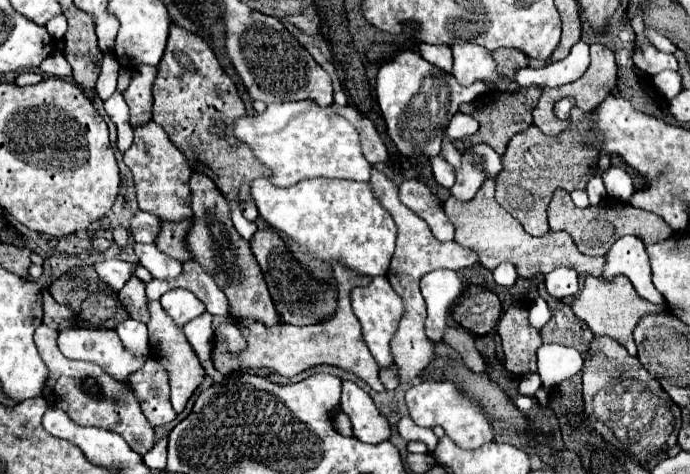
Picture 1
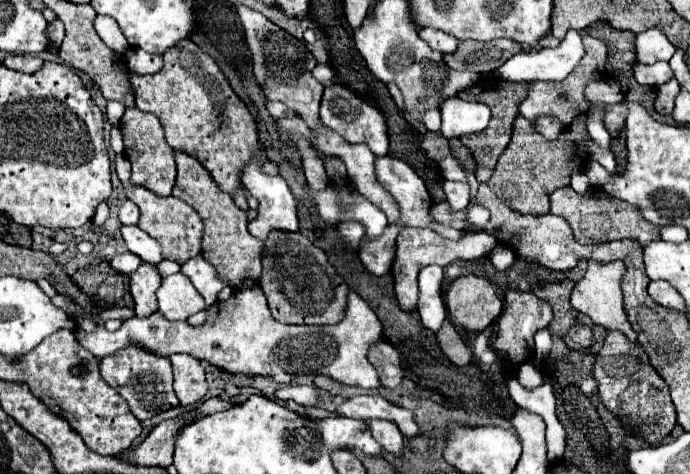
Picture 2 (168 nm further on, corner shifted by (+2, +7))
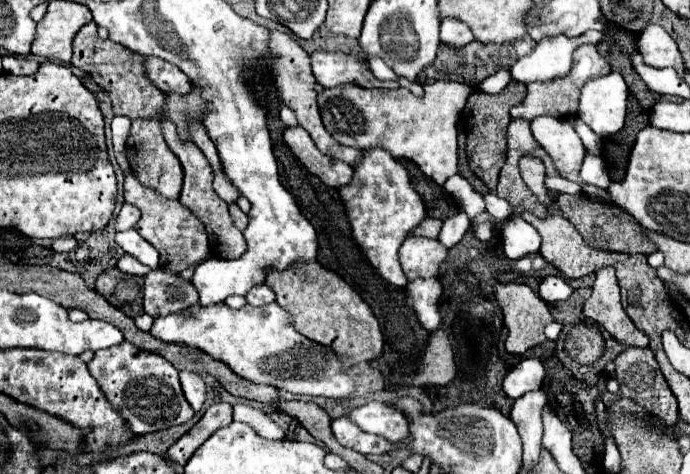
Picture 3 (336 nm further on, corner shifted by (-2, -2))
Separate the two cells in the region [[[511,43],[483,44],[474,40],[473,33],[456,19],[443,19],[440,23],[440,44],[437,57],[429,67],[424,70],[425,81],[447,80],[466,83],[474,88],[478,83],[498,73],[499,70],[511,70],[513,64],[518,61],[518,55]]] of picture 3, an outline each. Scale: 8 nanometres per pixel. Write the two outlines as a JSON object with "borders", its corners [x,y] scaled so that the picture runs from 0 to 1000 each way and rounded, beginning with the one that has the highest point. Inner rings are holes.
{"borders":[[[[652,38],[639,42],[638,93],[645,93],[645,97],[651,97],[657,105],[667,105],[686,86],[686,70],[671,49]]],[[[687,84],[684,91],[674,95],[667,105],[657,105],[645,93],[636,93],[633,105],[633,120],[622,141],[614,148],[613,167],[616,171],[648,169],[659,171],[665,175],[675,175],[687,186],[693,175],[710,162],[714,156],[722,154],[723,148],[736,146],[741,148],[743,135],[751,129],[751,116],[741,91],[707,91],[700,93]]]]}

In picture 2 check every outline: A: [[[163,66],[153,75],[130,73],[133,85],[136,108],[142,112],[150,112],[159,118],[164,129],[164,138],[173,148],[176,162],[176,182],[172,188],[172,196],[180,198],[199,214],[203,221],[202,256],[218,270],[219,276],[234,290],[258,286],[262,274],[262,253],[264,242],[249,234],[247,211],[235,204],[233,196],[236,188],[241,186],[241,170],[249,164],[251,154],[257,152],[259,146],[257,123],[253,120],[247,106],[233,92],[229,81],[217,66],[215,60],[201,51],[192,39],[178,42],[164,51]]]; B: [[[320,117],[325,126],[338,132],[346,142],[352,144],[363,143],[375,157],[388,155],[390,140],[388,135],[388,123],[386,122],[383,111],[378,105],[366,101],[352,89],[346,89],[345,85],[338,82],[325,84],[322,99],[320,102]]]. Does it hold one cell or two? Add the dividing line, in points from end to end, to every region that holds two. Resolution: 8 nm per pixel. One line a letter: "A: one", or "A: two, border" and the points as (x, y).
A: two, border (174, 151), (180, 149), (194, 157), (210, 173), (212, 179), (232, 196)
B: one

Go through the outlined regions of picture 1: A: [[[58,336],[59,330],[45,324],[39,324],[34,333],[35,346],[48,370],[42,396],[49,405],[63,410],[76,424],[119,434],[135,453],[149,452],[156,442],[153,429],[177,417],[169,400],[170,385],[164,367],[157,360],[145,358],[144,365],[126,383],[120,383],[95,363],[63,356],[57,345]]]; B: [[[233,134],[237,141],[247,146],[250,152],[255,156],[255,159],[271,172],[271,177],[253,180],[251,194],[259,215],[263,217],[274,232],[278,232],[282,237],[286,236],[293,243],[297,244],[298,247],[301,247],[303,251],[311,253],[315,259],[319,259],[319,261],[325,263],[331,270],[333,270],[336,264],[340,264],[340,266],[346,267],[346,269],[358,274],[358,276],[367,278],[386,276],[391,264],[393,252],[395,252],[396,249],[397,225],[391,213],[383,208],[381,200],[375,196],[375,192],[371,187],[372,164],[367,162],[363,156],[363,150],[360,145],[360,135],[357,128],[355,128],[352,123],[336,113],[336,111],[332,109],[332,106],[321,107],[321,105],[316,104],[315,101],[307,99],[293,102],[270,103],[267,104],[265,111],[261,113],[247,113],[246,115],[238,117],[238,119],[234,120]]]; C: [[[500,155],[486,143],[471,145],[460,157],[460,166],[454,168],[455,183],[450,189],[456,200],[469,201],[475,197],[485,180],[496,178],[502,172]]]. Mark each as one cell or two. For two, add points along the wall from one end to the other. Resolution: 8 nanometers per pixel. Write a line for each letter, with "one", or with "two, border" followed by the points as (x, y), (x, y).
A: two, border (126, 383), (138, 401), (143, 415), (154, 427)
B: two, border (268, 177), (276, 185), (289, 185), (307, 177), (321, 175), (369, 182)
C: one

